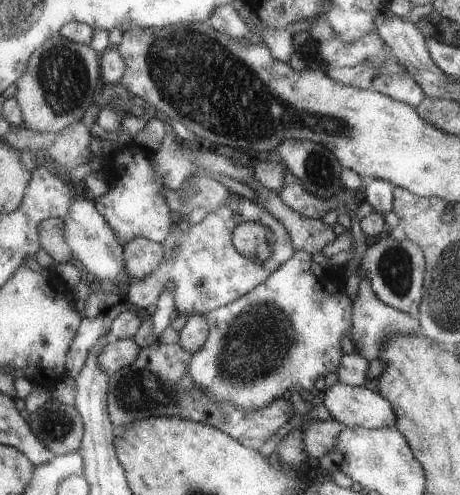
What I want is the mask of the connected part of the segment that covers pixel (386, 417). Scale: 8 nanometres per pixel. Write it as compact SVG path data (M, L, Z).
M339 380L330 383L325 388L323 403L334 419L348 427L377 429L396 424L392 403L366 386L355 387Z

